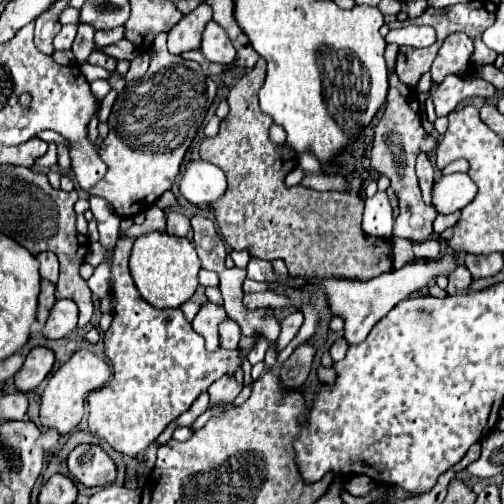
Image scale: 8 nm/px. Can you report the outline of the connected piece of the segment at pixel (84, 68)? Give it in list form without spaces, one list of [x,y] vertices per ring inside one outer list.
[[[82,63],[82,65],[80,65],[80,71],[84,73],[84,77],[86,77],[88,81],[94,81],[94,79],[108,79],[108,75],[110,75],[110,73],[106,73],[104,69],[94,67],[94,65],[88,65],[88,63]]]

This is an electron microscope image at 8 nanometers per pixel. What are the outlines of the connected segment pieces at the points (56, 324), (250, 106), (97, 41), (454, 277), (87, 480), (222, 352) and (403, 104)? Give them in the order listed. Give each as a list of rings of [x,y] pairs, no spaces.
[[[58,299],[50,311],[50,317],[48,317],[42,333],[46,339],[62,339],[70,331],[76,329],[76,323],[78,323],[76,303],[68,301],[68,299]]]
[[[260,57],[256,67],[246,73],[228,93],[228,105],[230,113],[228,117],[220,123],[218,135],[216,137],[206,137],[200,143],[200,157],[204,161],[210,161],[218,165],[228,179],[226,193],[214,201],[212,213],[214,219],[222,231],[224,241],[234,249],[234,251],[248,251],[250,257],[256,259],[282,259],[286,263],[286,269],[290,275],[316,275],[316,277],[344,277],[344,279],[372,279],[374,275],[392,271],[392,241],[390,239],[378,239],[378,237],[368,237],[362,227],[362,199],[358,195],[362,181],[368,177],[368,171],[352,173],[352,179],[348,181],[346,193],[338,191],[312,191],[308,187],[286,187],[284,179],[286,175],[296,167],[296,151],[288,145],[276,145],[268,137],[268,129],[272,125],[272,117],[260,111],[258,105],[258,91],[264,85],[266,77],[266,61]]]
[[[122,27],[106,29],[106,31],[100,31],[94,35],[94,45],[96,45],[96,49],[104,49],[108,45],[114,45],[120,39],[122,39]]]
[[[458,265],[454,271],[448,273],[448,287],[446,293],[448,295],[456,295],[456,293],[466,293],[470,283],[472,283],[472,275],[468,273],[468,269],[464,265]]]
[[[78,445],[68,457],[68,469],[84,487],[100,487],[116,479],[114,461],[98,445]]]
[[[120,237],[110,257],[110,271],[112,271],[110,293],[116,299],[116,307],[112,309],[112,325],[106,333],[102,333],[102,341],[104,341],[104,353],[112,365],[112,379],[108,381],[108,385],[88,395],[88,413],[90,413],[88,423],[90,431],[106,439],[114,451],[138,457],[150,443],[156,441],[156,437],[170,425],[170,421],[188,411],[192,401],[200,393],[204,393],[212,385],[212,381],[216,381],[216,377],[222,377],[224,373],[234,373],[240,367],[240,357],[238,351],[226,351],[226,349],[218,349],[214,353],[206,351],[204,339],[192,331],[190,323],[184,319],[180,309],[162,309],[162,311],[152,309],[152,305],[148,305],[140,297],[128,271],[132,245],[134,239]]]
[[[386,45],[384,57],[388,63],[388,95],[386,95],[382,119],[374,127],[374,147],[372,147],[370,167],[374,171],[380,171],[380,175],[386,175],[392,181],[392,189],[400,201],[400,213],[394,221],[392,235],[408,241],[426,241],[432,235],[432,223],[438,213],[422,201],[414,165],[416,165],[416,155],[420,151],[430,151],[436,147],[436,139],[432,135],[424,137],[418,93],[414,89],[408,89],[406,85],[400,85],[396,77],[396,71],[394,71],[396,53],[398,53],[398,45]]]

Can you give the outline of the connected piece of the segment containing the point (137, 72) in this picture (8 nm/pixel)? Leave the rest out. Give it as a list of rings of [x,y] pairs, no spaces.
[[[144,53],[144,55],[134,57],[134,59],[130,61],[130,71],[126,73],[126,81],[134,81],[134,79],[142,77],[142,75],[146,73],[146,69],[148,69],[148,55]]]

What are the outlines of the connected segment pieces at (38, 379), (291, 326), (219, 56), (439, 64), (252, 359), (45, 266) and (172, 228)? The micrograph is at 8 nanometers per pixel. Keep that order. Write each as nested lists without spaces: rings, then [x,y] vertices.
[[[34,347],[28,353],[22,369],[14,377],[16,389],[22,393],[34,391],[50,373],[52,365],[54,365],[54,353],[48,347]]]
[[[298,311],[292,313],[292,315],[288,315],[288,317],[282,321],[282,333],[280,333],[278,341],[276,341],[276,349],[278,349],[278,351],[282,351],[282,349],[292,341],[292,337],[298,333],[302,321],[304,321],[304,317],[302,317],[302,313],[298,313]]]
[[[210,21],[210,25],[202,35],[202,53],[210,63],[220,63],[220,65],[228,65],[236,57],[236,49],[230,43],[226,31],[214,21]]]
[[[466,33],[448,35],[430,69],[434,83],[442,83],[446,75],[464,77],[470,65],[472,51],[474,51],[474,45]]]
[[[261,339],[258,343],[251,349],[247,358],[250,364],[253,366],[258,362],[264,361],[266,350],[274,347],[274,343]]]
[[[40,253],[36,255],[40,261],[40,277],[48,279],[50,283],[58,281],[58,257],[54,253]]]
[[[166,211],[166,229],[168,235],[176,235],[176,237],[186,237],[186,233],[190,231],[190,221],[176,211]]]

